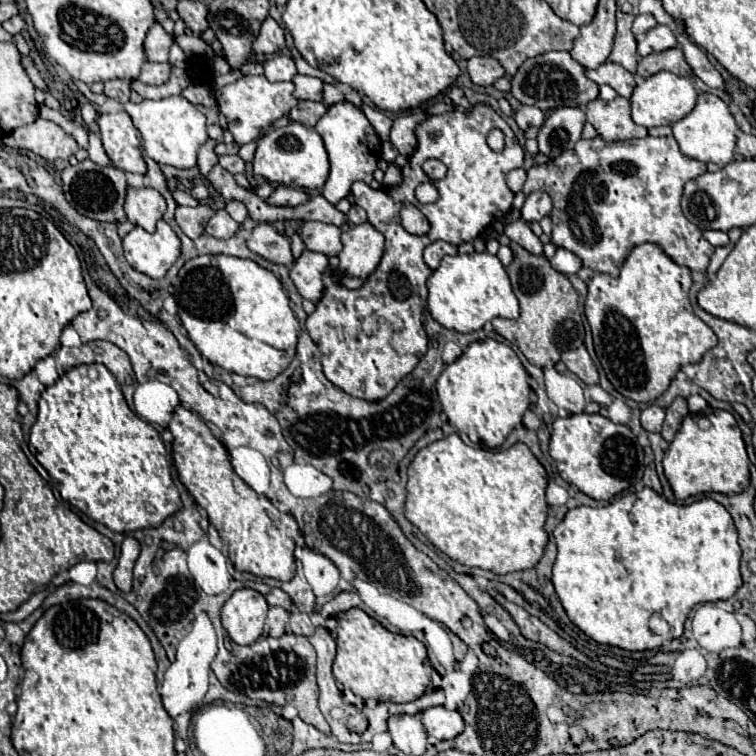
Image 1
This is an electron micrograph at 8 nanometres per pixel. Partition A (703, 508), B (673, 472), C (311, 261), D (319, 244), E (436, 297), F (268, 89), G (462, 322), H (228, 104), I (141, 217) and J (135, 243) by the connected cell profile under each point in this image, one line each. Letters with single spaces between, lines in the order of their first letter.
A
B
C
D
E G
F H
I
J

